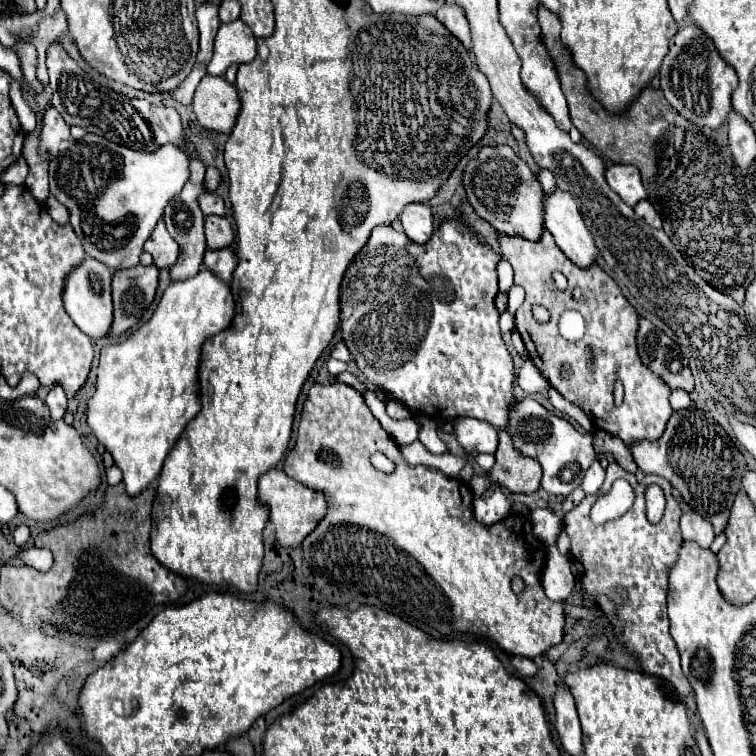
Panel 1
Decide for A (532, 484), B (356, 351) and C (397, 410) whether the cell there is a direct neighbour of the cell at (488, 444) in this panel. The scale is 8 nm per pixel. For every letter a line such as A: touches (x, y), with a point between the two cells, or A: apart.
A: touches (497, 440)
B: touches (476, 419)
C: apart

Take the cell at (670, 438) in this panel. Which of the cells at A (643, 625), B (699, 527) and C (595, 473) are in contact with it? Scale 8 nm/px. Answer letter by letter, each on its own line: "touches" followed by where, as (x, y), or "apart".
A: touches (664, 479)
B: touches (701, 515)
C: apart

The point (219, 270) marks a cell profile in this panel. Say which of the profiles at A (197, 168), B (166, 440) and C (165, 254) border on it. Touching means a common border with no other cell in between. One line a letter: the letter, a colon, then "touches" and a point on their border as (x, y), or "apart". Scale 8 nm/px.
A: touches (202, 258)
B: touches (215, 275)
C: apart

